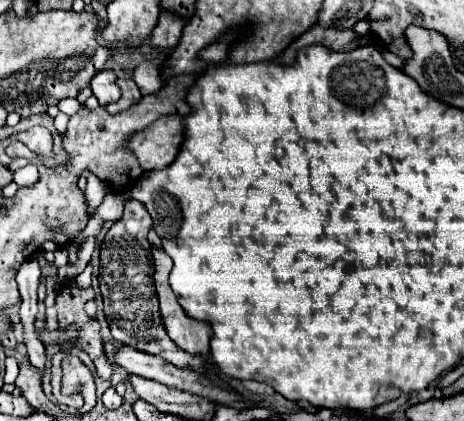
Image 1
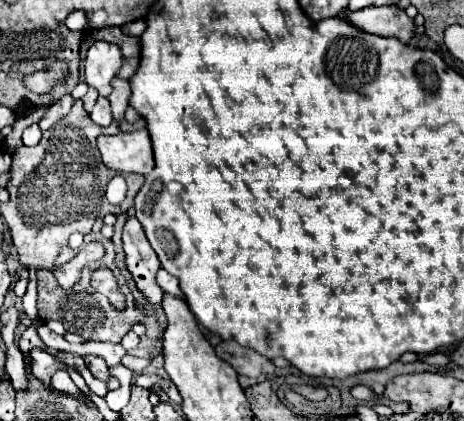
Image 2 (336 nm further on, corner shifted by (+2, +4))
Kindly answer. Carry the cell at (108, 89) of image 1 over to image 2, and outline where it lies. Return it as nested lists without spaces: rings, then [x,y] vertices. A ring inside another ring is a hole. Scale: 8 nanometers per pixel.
[[[97,98],[95,106],[93,106],[93,112],[91,112],[91,120],[97,124],[97,126],[109,126],[111,124],[111,106],[109,106],[109,100],[107,98]]]

